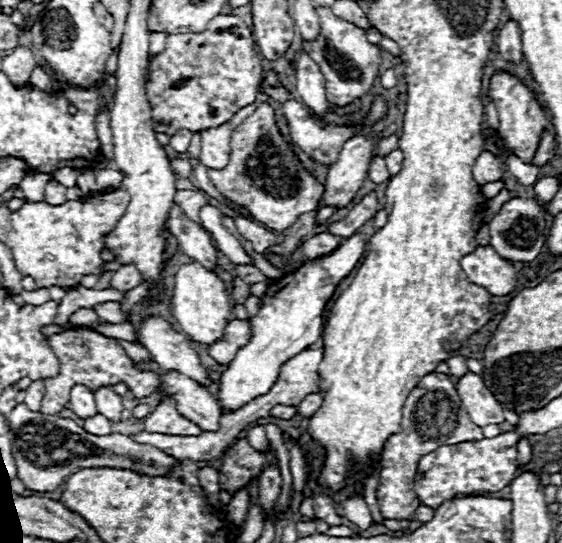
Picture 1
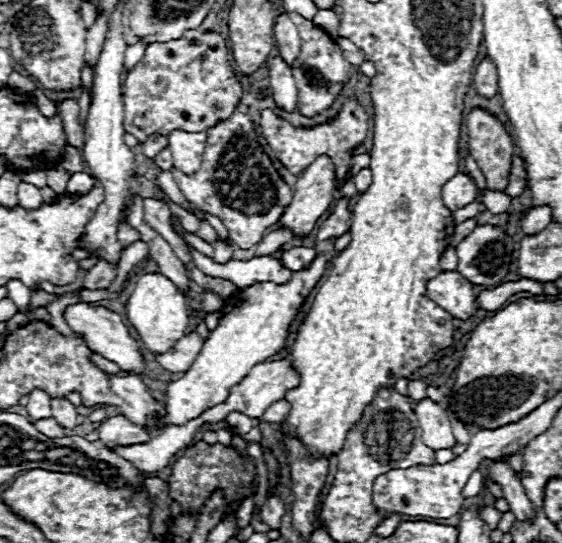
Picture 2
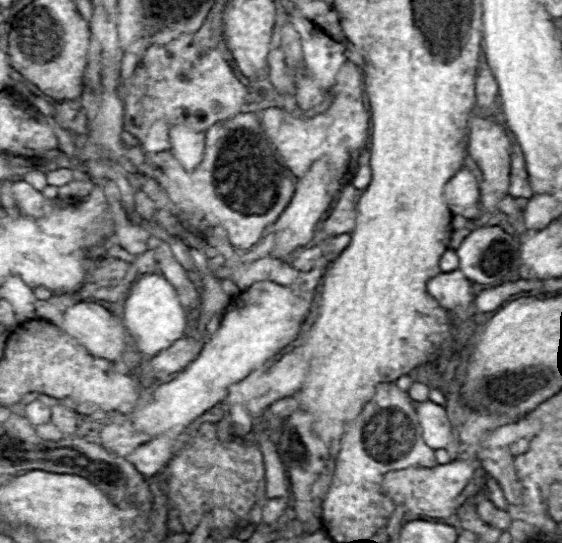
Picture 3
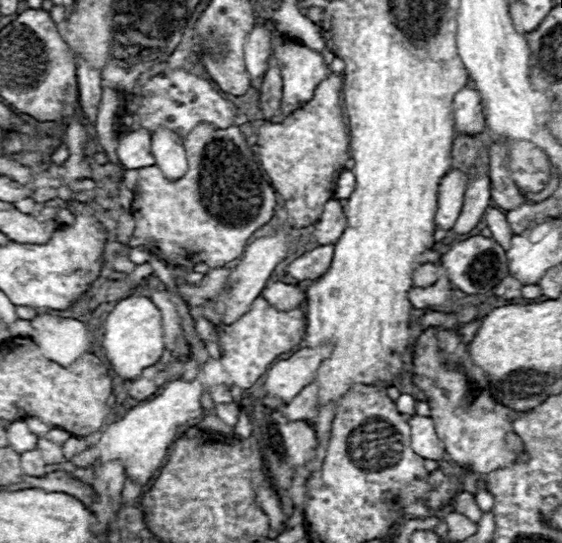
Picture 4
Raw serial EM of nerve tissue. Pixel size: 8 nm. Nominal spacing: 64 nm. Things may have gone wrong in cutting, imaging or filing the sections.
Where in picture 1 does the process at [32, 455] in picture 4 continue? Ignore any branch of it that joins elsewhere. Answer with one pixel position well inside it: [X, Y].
[99, 426]

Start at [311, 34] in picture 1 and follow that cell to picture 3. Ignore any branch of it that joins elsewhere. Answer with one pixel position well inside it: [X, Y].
[291, 44]

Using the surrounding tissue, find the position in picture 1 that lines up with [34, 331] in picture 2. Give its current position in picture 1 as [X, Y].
[75, 332]

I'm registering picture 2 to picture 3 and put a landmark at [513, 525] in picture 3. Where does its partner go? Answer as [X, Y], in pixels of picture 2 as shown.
[513, 525]

